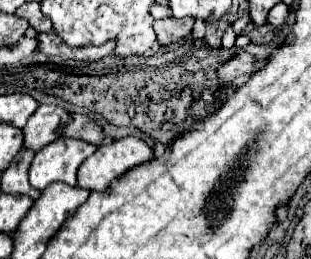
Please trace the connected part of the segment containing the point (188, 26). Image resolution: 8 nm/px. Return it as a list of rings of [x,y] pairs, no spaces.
[[[166,17],[166,19],[156,19],[152,27],[158,37],[158,43],[162,47],[168,47],[172,43],[178,43],[180,39],[186,39],[192,33],[192,25],[194,25],[194,19]]]

